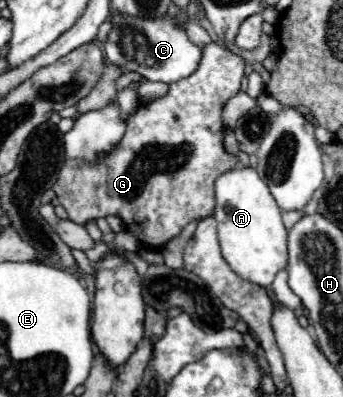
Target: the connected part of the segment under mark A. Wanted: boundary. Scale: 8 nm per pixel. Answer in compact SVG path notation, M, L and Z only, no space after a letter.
M235 168L225 174L221 174L215 180L215 212L217 230L219 230L219 244L225 262L241 276L243 280L249 280L257 286L269 288L277 272L287 268L287 230L281 220L281 208L277 206L275 198L271 196L267 184L259 178L259 174L253 168Z

